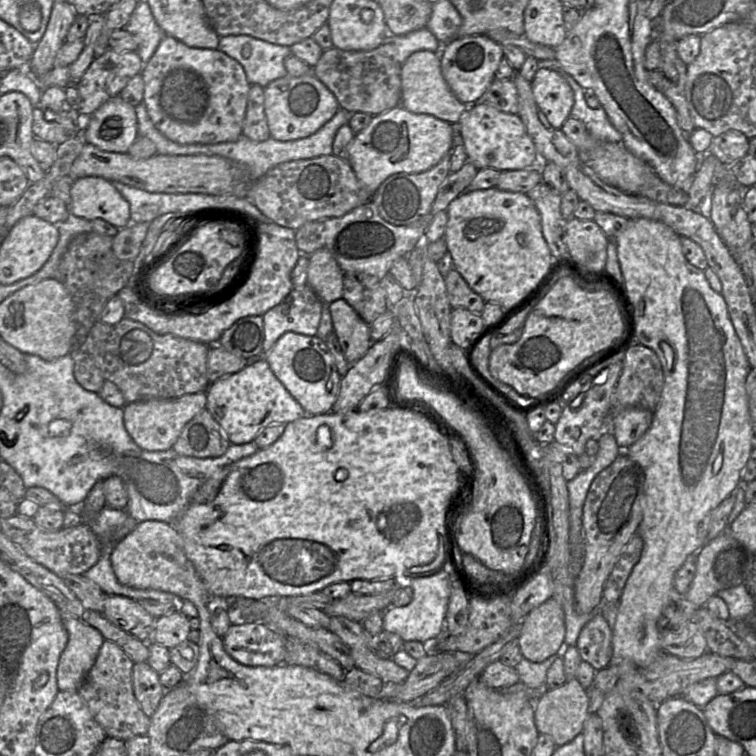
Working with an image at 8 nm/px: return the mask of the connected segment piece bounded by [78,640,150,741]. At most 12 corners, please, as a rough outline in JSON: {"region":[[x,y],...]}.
{"region":[[105,640],[78,688],[109,738],[147,735],[134,662]]}

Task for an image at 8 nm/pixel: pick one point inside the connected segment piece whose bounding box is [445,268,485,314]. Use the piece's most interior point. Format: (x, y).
(460, 295)

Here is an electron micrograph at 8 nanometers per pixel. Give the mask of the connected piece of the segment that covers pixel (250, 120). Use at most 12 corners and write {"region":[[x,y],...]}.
{"region":[[250,86],[242,135],[255,142],[270,137],[263,88]]}

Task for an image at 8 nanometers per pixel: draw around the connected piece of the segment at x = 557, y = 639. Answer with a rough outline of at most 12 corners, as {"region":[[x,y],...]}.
{"region":[[550,598],[524,617],[517,643],[540,663],[559,651],[564,610]]}

